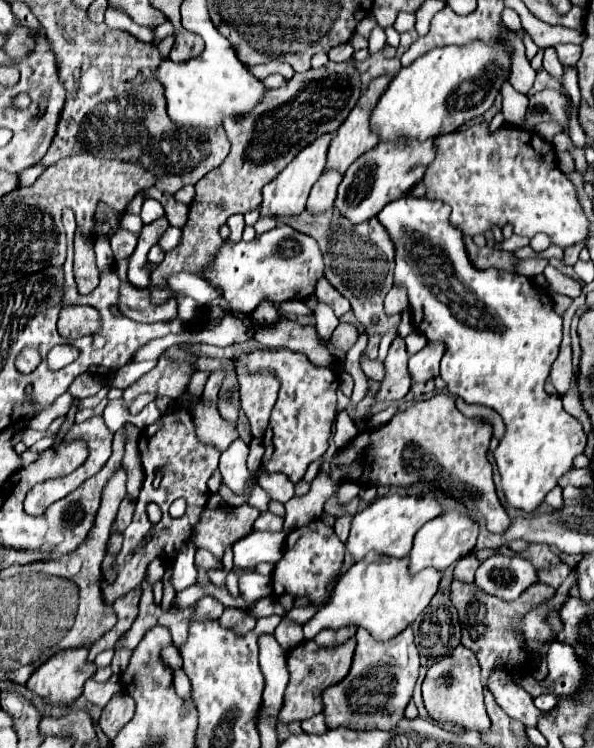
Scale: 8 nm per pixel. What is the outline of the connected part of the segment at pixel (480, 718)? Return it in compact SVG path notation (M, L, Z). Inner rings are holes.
M458 646L450 656L442 658L428 670L422 684L422 696L428 714L438 722L454 722L464 730L472 728L476 732L484 732L490 726L488 714L484 710L480 666L476 662L476 656L464 646Z

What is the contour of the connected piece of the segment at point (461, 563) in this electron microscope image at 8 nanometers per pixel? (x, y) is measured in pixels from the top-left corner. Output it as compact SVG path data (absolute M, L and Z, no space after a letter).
M464 556L462 560L458 560L456 568L454 568L454 578L462 580L462 582L474 582L474 572L480 566L480 560L474 556Z

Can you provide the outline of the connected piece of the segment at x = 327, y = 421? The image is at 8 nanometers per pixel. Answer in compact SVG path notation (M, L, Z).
M286 348L254 350L250 354L242 354L234 358L232 362L234 366L244 364L250 370L266 368L280 378L282 388L270 416L270 428L274 434L272 436L274 452L262 458L262 470L270 474L282 472L288 476L290 482L298 484L304 478L308 464L318 460L328 448L332 424L338 418L338 408L336 408L338 374L334 372L334 368L316 368L308 362L308 358L304 358L304 354L296 354Z

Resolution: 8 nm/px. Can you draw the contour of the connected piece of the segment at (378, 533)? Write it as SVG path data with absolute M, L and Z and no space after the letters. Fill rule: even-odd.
M390 494L390 496L378 498L366 510L362 510L354 516L346 548L350 550L350 554L356 562L362 560L370 550L374 550L378 554L388 554L388 556L394 556L394 558L406 558L412 550L414 534L426 522L434 520L440 514L442 514L442 506L432 496L416 496L414 498L414 496Z

